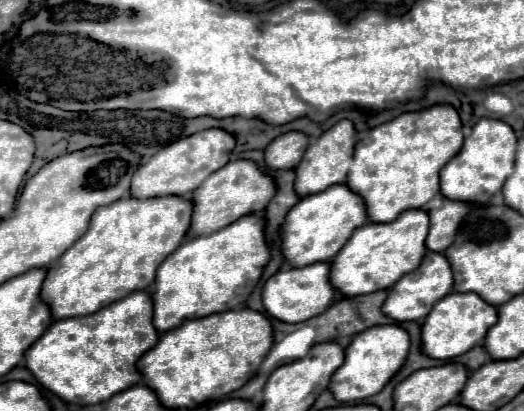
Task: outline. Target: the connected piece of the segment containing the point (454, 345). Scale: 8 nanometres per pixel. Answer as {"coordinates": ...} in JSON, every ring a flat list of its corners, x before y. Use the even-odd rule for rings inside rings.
{"coordinates":[[450,292,442,300,438,300,438,304,434,304,430,314,426,316,422,324,420,350,426,356,438,358,438,360,456,358,468,352,470,348,474,348,476,344,480,344,482,336,486,336,486,332,490,330,490,324,496,324,496,322,498,322,496,308,486,304,480,296,474,296,474,292,466,292,466,294]]}

